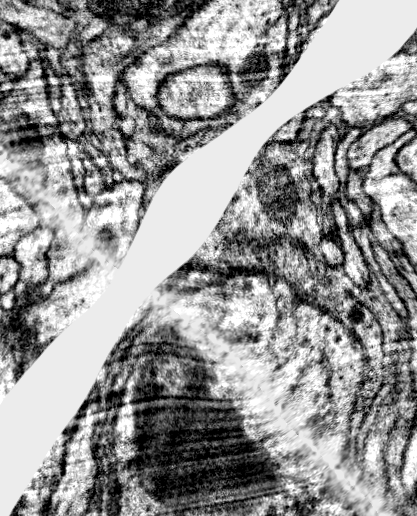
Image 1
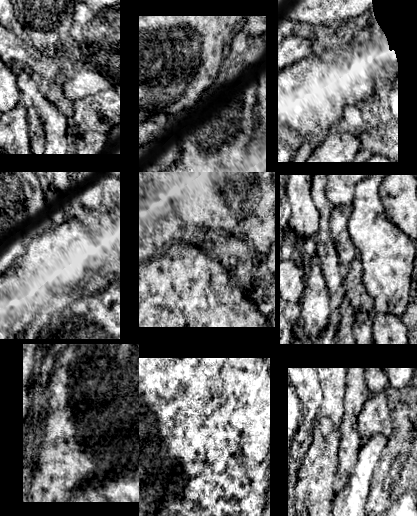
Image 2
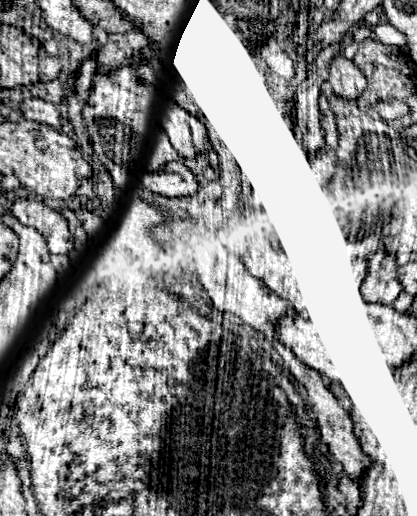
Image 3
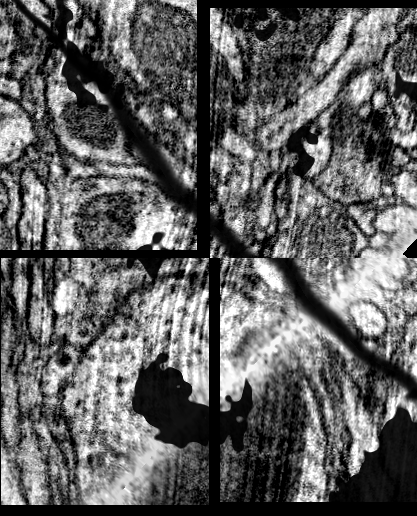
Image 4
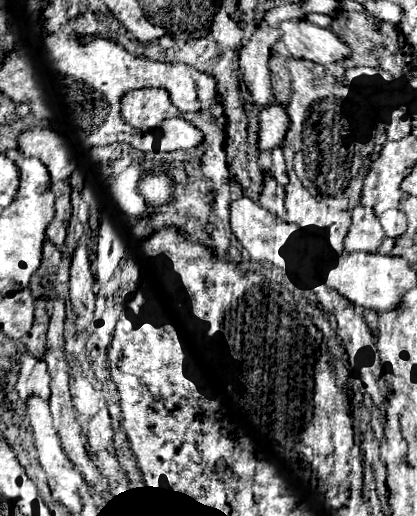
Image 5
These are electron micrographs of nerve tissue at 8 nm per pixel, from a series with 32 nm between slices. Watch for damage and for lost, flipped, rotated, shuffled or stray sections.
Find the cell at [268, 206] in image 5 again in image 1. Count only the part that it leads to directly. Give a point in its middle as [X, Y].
[94, 181]

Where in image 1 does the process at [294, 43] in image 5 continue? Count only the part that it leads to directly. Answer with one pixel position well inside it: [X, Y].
[11, 58]

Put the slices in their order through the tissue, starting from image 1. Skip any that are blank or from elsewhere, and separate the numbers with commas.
1, 4, 2, 3, 5

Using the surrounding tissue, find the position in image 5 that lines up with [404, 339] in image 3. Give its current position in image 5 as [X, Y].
[390, 280]

